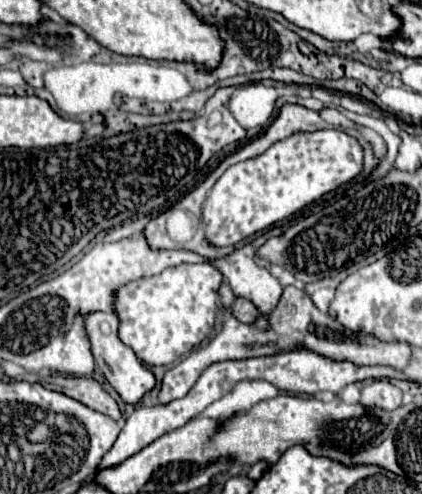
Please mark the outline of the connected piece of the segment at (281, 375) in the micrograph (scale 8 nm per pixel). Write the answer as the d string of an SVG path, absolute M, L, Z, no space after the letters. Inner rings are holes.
M299 347L299 349L293 349L293 351L283 351L283 353L277 353L277 355L271 355L271 357L251 357L251 359L239 359L239 361L213 363L211 367L207 367L201 373L201 377L197 379L193 389L183 399L175 399L171 403L171 407L155 407L153 409L155 413L139 413L139 405L135 405L135 411L125 421L125 425L123 425L115 445L103 457L99 467L103 469L103 467L119 465L121 461L131 457L133 453L137 453L143 447L147 447L149 443L153 443L163 433L169 433L169 431L185 425L187 421L191 421L209 403L221 399L221 395L229 393L239 381L245 381L245 379L265 379L265 381L273 383L281 391L315 395L319 391L333 391L333 393L337 393L337 391L341 391L349 383L357 383L357 381L365 381L365 379L381 379L381 377L405 379L405 375L401 371L393 369L393 367L381 367L381 365L363 367L363 365L353 365L351 361L341 361L339 363L339 361L331 361L331 359L319 355L319 353L313 353L313 351L305 349L305 347Z

